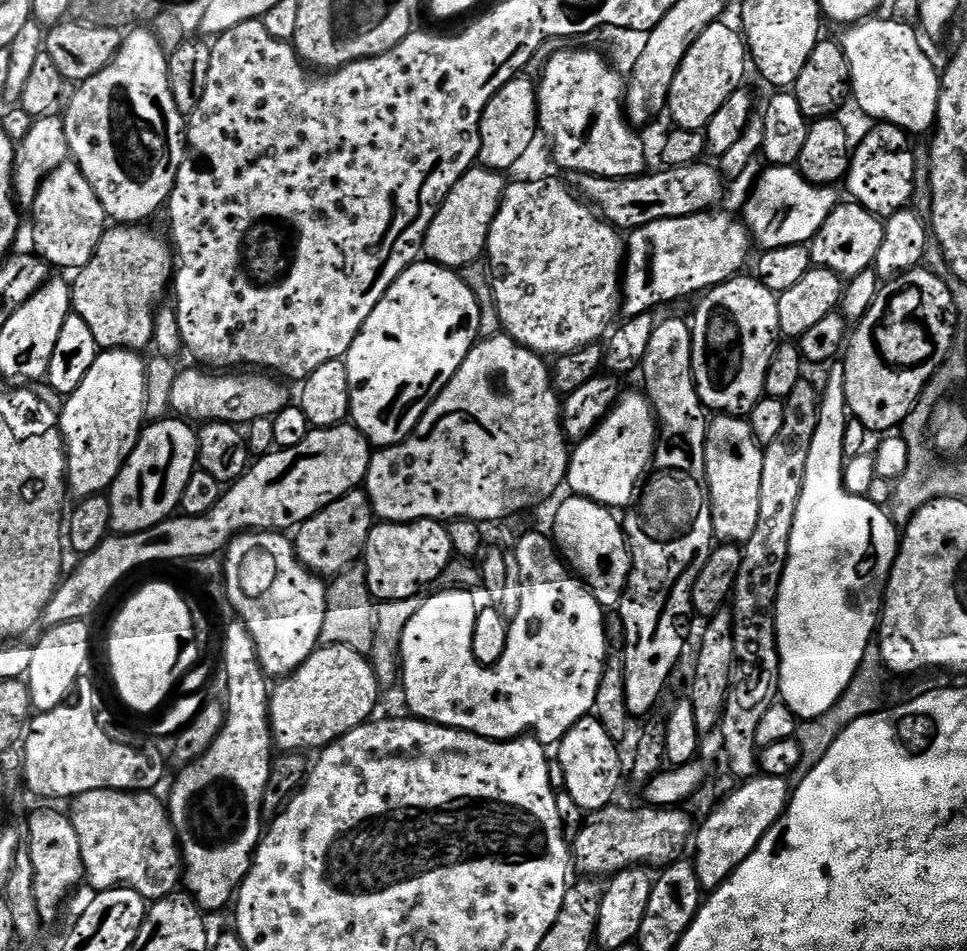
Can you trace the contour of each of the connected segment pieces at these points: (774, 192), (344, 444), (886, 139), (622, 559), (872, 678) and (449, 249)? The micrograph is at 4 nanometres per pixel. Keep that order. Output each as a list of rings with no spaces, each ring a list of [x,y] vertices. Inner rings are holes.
[[[768,166],[756,180],[752,197],[744,204],[742,223],[757,249],[781,248],[790,244],[807,245],[816,237],[826,218],[838,203],[828,186],[817,186],[805,180],[792,166]]]
[[[351,423],[337,428],[318,428],[293,448],[272,450],[269,456],[253,463],[238,480],[223,489],[218,506],[204,516],[173,514],[145,532],[112,534],[90,555],[79,561],[72,573],[65,575],[48,605],[42,610],[45,625],[87,621],[96,607],[115,590],[123,576],[143,564],[160,564],[163,560],[201,560],[204,556],[223,553],[233,539],[245,532],[271,532],[295,529],[318,510],[330,506],[342,494],[355,492],[363,485],[372,452],[368,439]]]
[[[876,126],[872,133],[861,142],[855,145],[847,164],[846,185],[848,192],[855,203],[860,204],[868,212],[874,212],[881,218],[894,215],[895,212],[907,209],[912,200],[912,191],[916,188],[916,160],[908,149],[909,137],[901,132],[899,128],[891,126]]]
[[[572,494],[569,497],[569,500],[562,501],[556,508],[551,539],[568,567],[584,581],[585,588],[594,594],[596,601],[603,604],[605,609],[615,609],[624,596],[632,569],[628,537],[613,509],[587,500],[585,496]]]
[[[874,642],[870,643],[866,648],[866,654],[863,655],[858,670],[855,672],[854,678],[850,682],[850,686],[843,692],[838,702],[830,710],[826,710],[826,714],[797,723],[794,739],[799,742],[799,749],[801,750],[801,769],[813,768],[820,762],[845,728],[858,717],[872,715],[874,712],[881,711],[883,705],[881,702],[884,696],[883,685],[886,682],[886,678],[888,678],[888,671],[883,658],[881,658],[879,645]]]
[[[474,166],[463,178],[450,190],[450,194],[444,199],[444,204],[436,211],[436,217],[430,222],[428,232],[424,235],[423,255],[433,264],[440,264],[443,268],[463,270],[470,264],[475,264],[485,255],[488,247],[488,235],[490,226],[498,214],[500,204],[504,200],[506,187],[505,177],[499,172],[483,166]]]

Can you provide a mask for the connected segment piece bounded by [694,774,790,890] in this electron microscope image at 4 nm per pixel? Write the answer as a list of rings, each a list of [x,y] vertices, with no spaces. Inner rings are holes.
[[[757,774],[745,779],[694,832],[694,863],[701,889],[714,890],[750,855],[758,842],[784,815],[790,799],[790,784],[783,776]]]

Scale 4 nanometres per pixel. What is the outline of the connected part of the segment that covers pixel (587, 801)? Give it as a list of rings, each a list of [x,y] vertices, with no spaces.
[[[595,715],[583,716],[573,728],[560,739],[558,758],[562,762],[565,775],[563,789],[568,791],[574,802],[585,813],[591,814],[598,809],[609,807],[620,788],[620,752],[617,741],[602,726]]]

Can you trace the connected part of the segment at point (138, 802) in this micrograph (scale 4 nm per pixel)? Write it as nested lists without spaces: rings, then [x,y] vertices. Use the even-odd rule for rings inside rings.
[[[90,790],[75,797],[76,809],[70,812],[72,824],[78,830],[78,842],[84,855],[86,884],[96,892],[111,888],[133,888],[145,901],[155,902],[171,896],[182,884],[184,861],[182,840],[163,799],[150,792],[115,792],[114,790]]]

